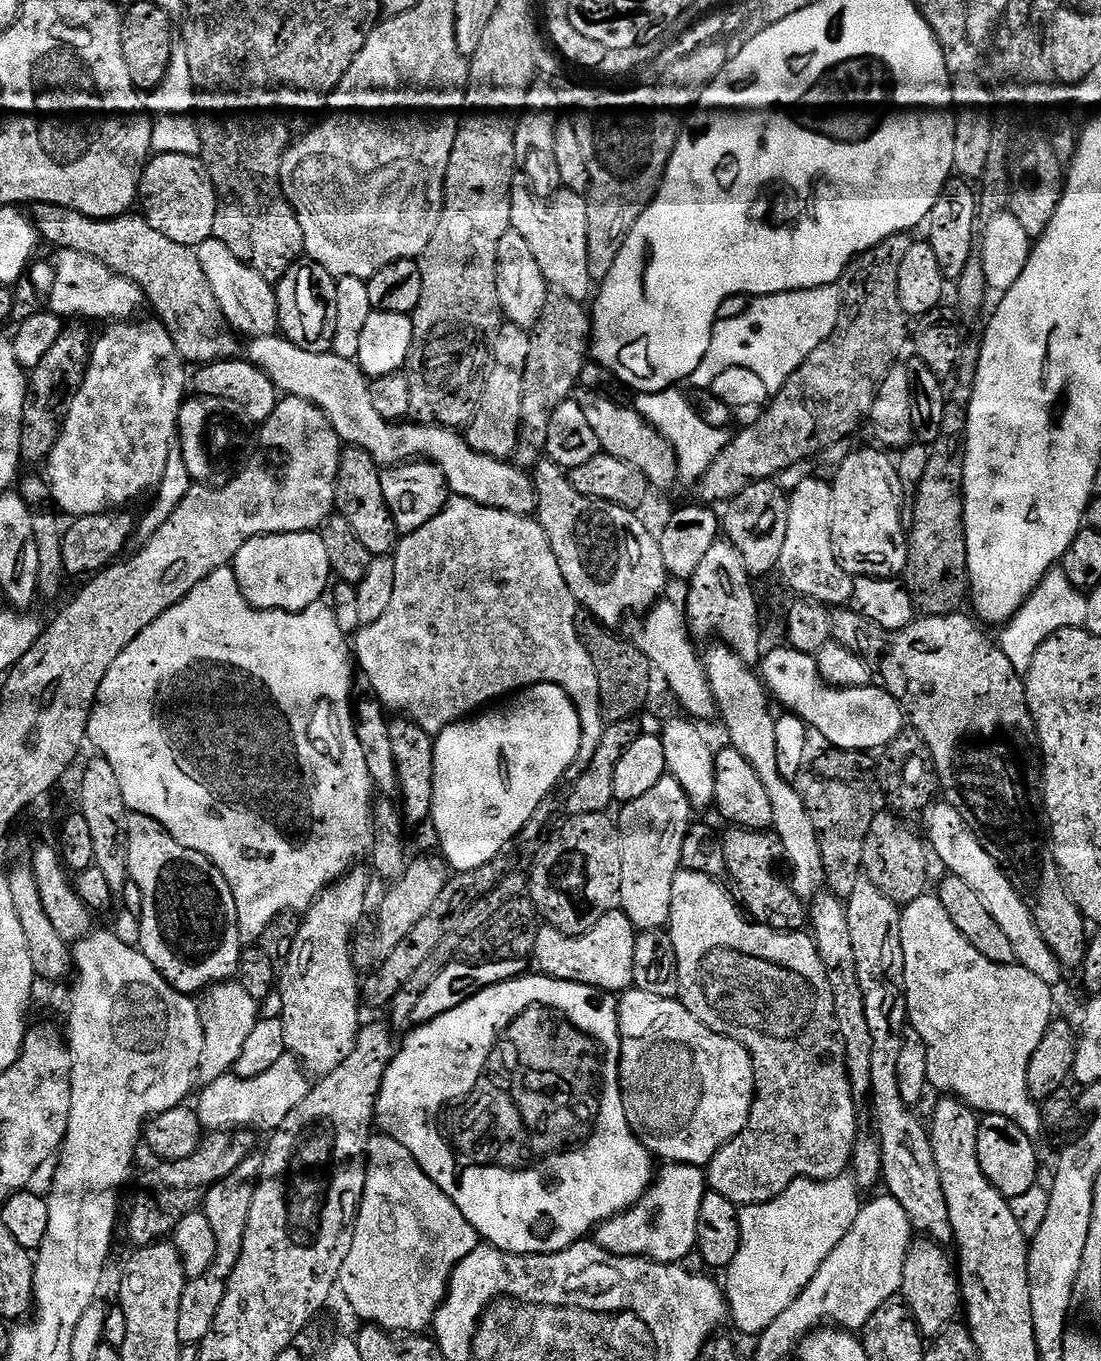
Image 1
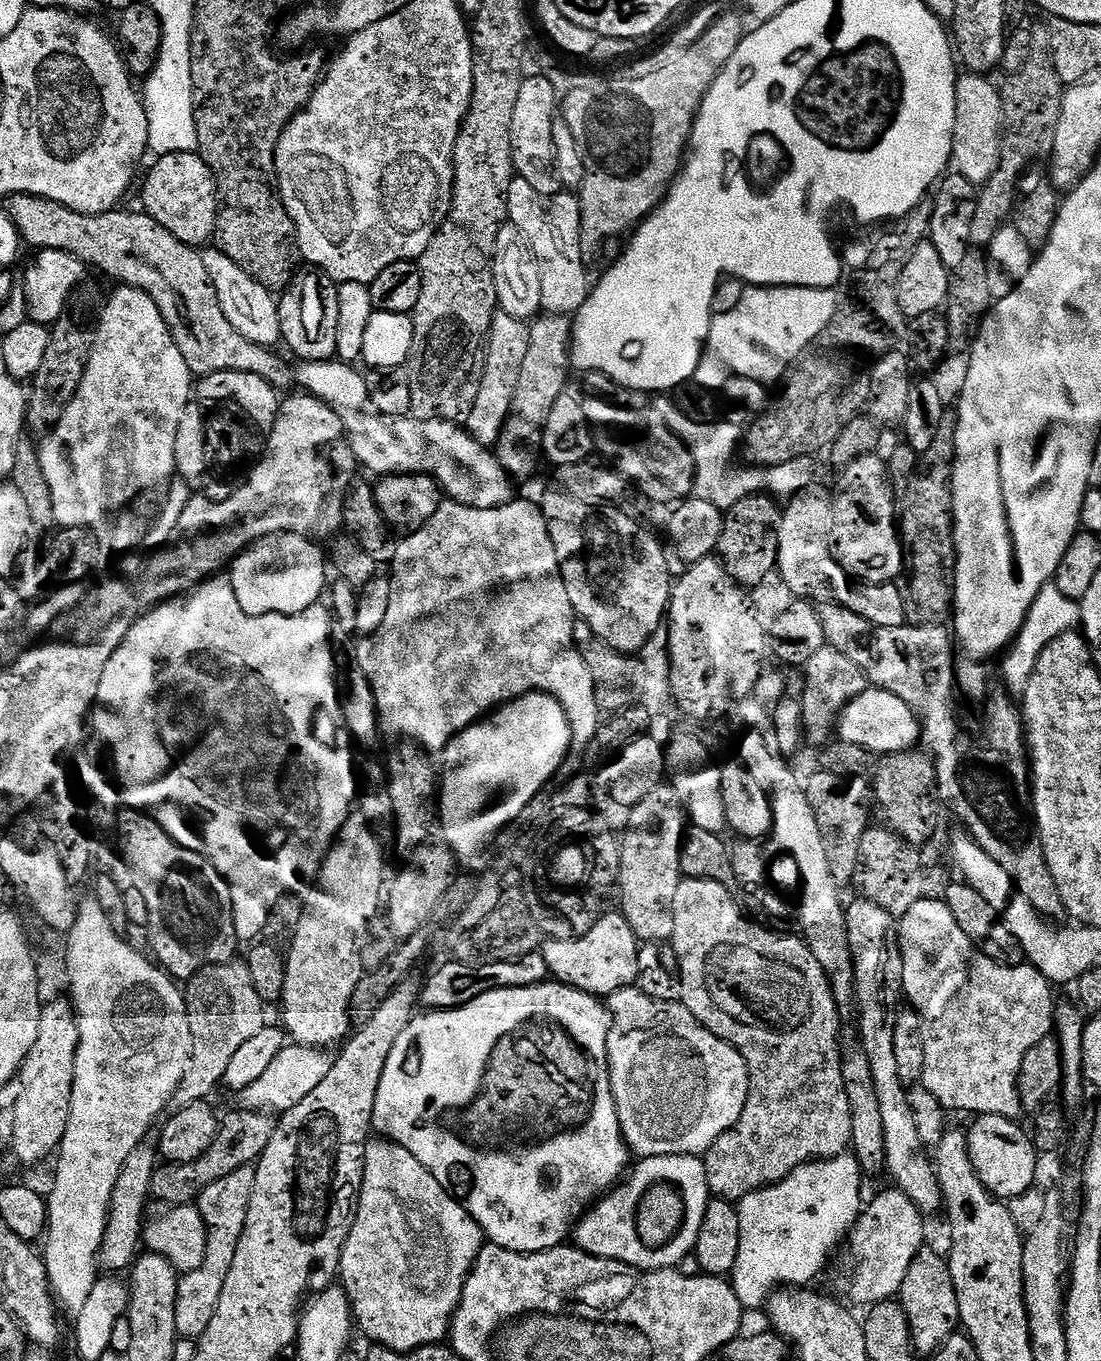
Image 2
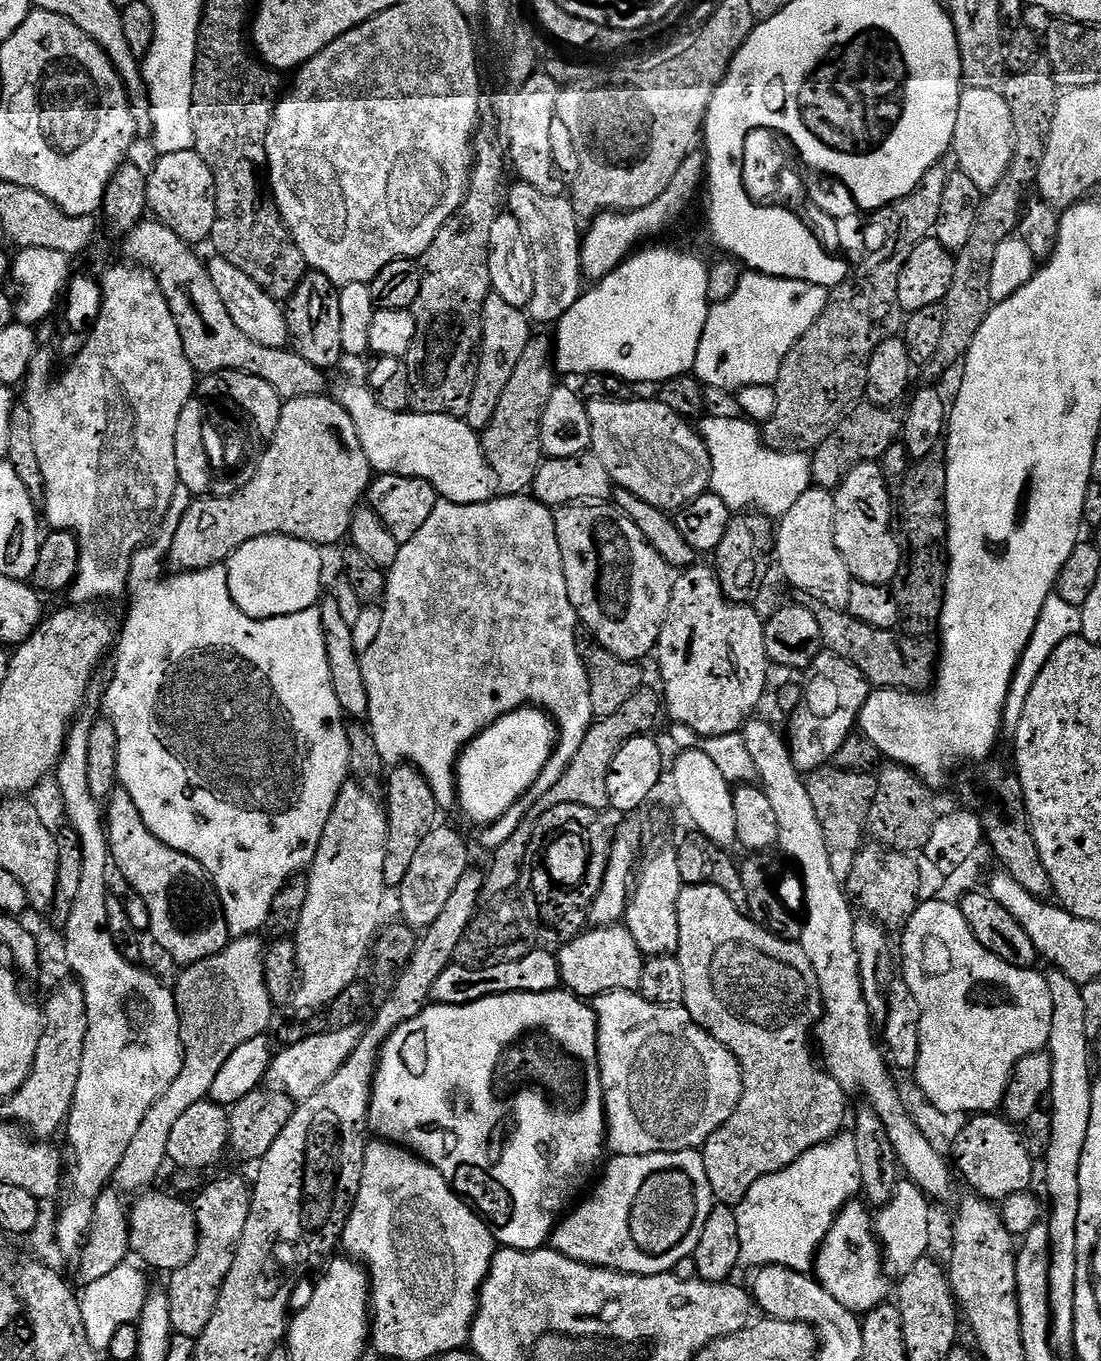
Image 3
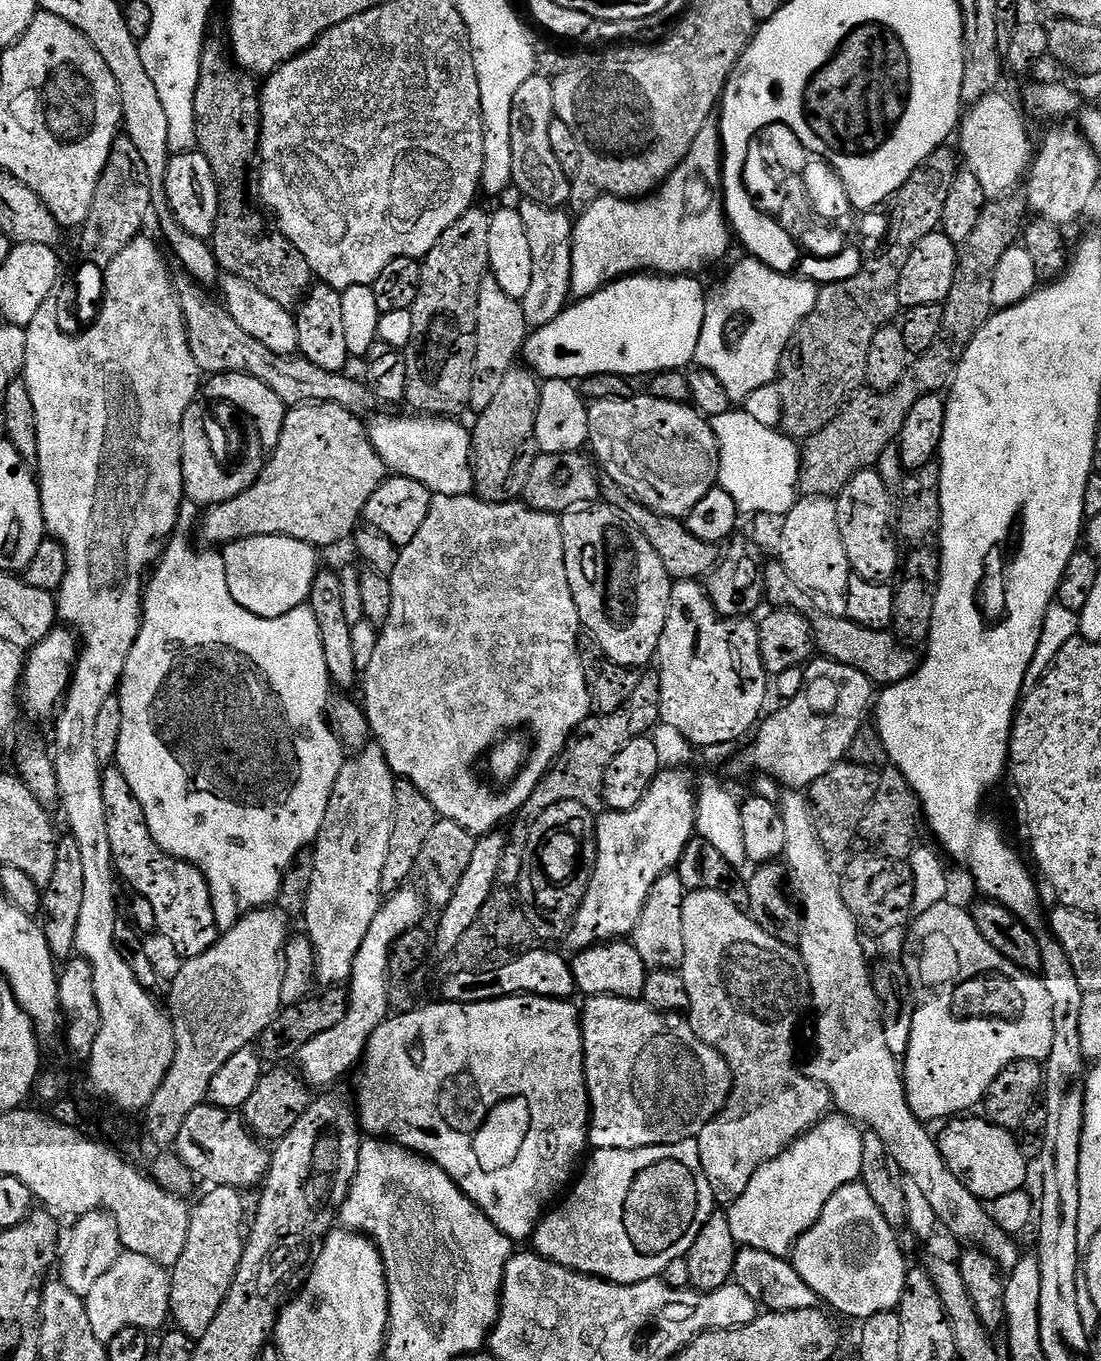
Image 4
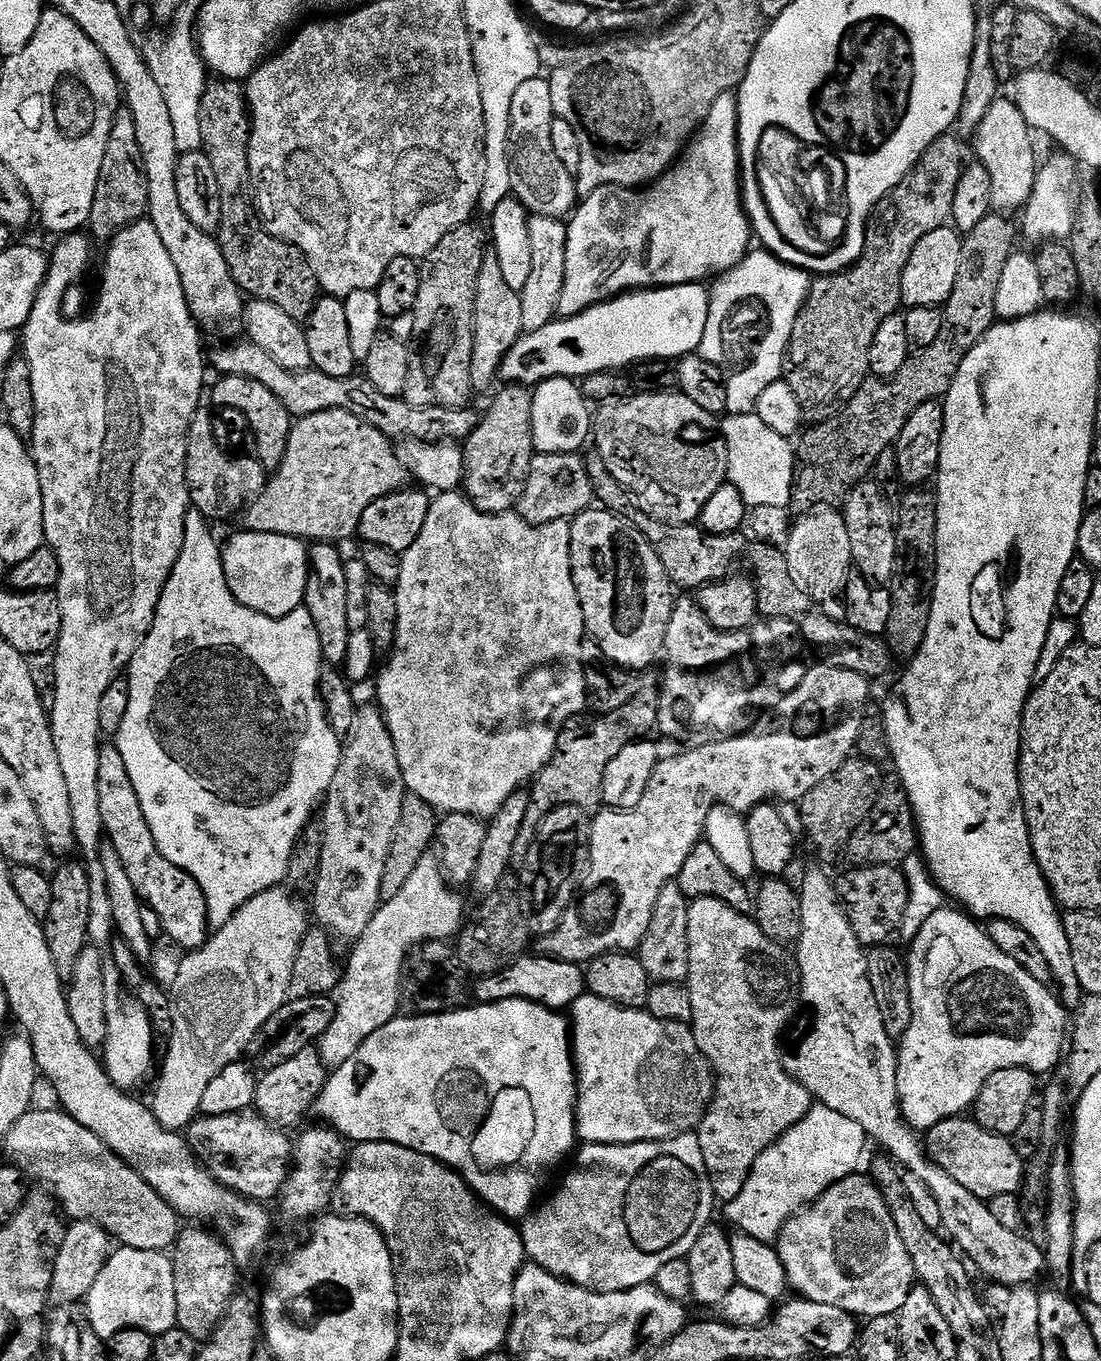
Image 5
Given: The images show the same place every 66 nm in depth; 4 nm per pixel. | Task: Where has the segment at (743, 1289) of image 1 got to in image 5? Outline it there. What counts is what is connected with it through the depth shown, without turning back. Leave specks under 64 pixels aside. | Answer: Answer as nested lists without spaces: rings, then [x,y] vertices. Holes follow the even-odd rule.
[[[819,1102],[813,1103],[806,1118],[786,1130],[786,1134],[778,1137],[761,1154],[758,1162],[754,1162],[746,1178],[746,1186],[742,1186],[742,1194],[738,1194],[736,1200],[727,1201],[728,1220],[733,1224],[733,1229],[744,1232],[750,1238],[758,1238],[758,1242],[763,1244],[772,1244],[779,1240],[780,1232],[791,1216],[813,1204],[827,1188],[842,1182],[859,1169],[856,1167],[864,1156],[864,1143],[864,1131],[862,1126],[858,1126],[858,1122],[854,1122],[854,1118],[846,1118],[846,1114],[838,1114],[838,1110],[830,1110]]]

